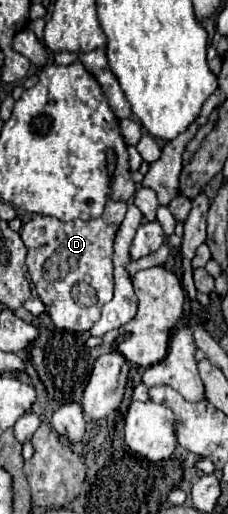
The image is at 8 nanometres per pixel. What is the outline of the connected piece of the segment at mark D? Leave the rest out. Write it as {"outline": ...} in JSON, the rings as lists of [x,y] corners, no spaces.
{"outline":[[[110,200],[106,204],[102,216],[96,218],[94,222],[82,222],[82,220],[60,222],[52,216],[34,216],[32,220],[28,220],[22,226],[20,236],[24,240],[24,246],[28,248],[28,256],[26,256],[28,274],[56,328],[70,330],[70,332],[90,330],[94,326],[94,322],[100,318],[100,308],[112,298],[112,292],[114,292],[112,244],[114,244],[116,230],[120,226],[120,222],[124,220],[124,214],[126,214],[126,202]]]}

